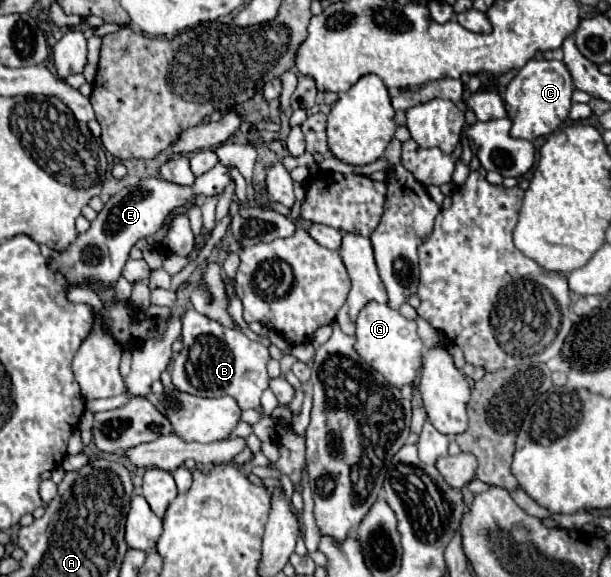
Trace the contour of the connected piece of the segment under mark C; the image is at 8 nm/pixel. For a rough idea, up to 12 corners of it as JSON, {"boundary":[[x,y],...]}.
{"boundary":[[528,60],[504,92],[512,138],[552,134],[572,106],[560,60]]}

